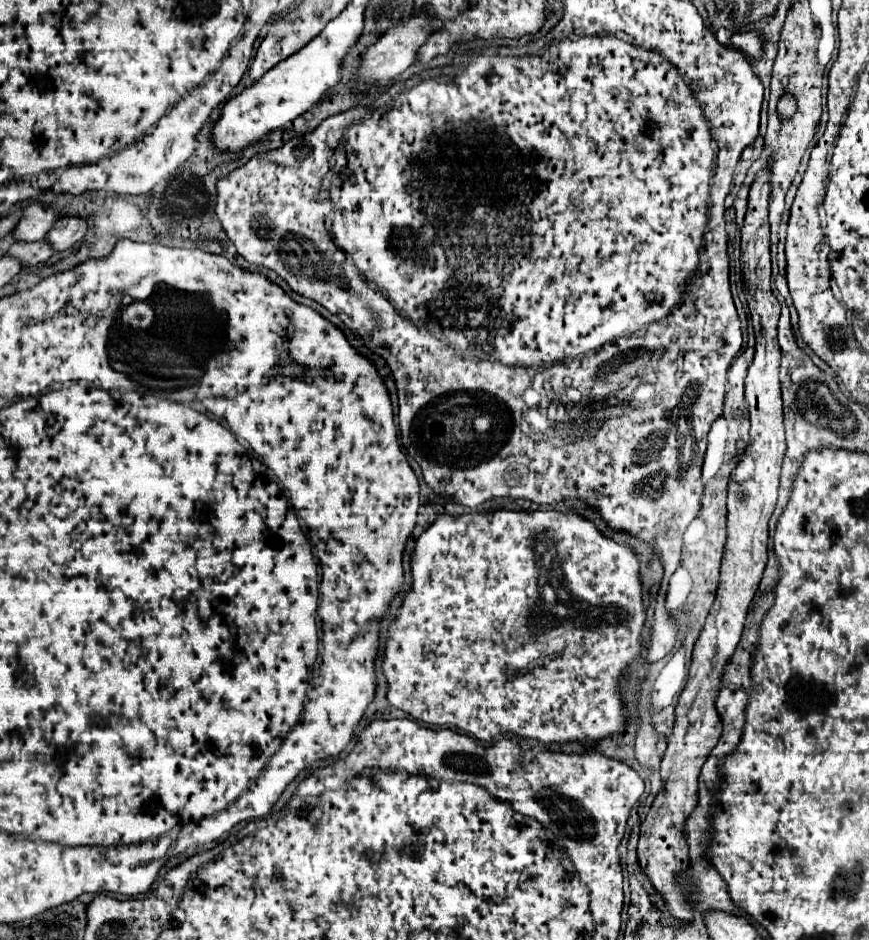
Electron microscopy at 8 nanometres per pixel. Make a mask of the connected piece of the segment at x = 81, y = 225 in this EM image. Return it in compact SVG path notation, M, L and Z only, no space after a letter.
M61 217L45 239L49 239L57 251L63 251L63 249L69 249L71 245L75 245L77 241L81 241L85 233L87 233L87 219Z

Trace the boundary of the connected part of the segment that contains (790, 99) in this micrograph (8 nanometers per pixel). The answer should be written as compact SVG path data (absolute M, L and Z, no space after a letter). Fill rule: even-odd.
M785 91L785 93L781 95L779 103L777 103L777 115L779 115L781 121L787 121L787 119L791 119L791 117L795 115L795 111L797 111L797 101L795 101L793 95L789 95L789 93Z

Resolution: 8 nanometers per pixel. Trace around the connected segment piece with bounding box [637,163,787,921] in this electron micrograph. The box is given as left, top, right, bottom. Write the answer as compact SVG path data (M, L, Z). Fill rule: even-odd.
M769 163L757 173L751 191L749 191L749 209L741 229L741 267L743 267L743 291L751 311L751 321L755 329L755 359L747 371L745 379L745 403L751 417L751 439L745 449L745 459L753 463L749 479L731 475L729 481L729 499L727 499L727 543L721 561L717 597L711 607L711 613L705 621L705 629L693 647L693 659L689 667L689 679L679 695L675 709L675 725L669 735L665 755L661 759L661 779L663 789L653 801L653 807L645 821L641 823L639 833L639 865L655 885L657 893L663 895L665 903L673 917L681 921L691 921L691 905L687 899L687 883L679 885L675 881L677 873L689 867L689 849L685 823L693 809L697 807L697 777L709 757L711 749L721 735L721 719L715 711L715 697L719 689L719 679L725 663L733 655L751 599L759 587L761 575L767 563L767 523L775 509L777 487L781 463L785 457L785 427L783 427L783 399L781 399L781 347L777 343L777 323L781 317L781 305L771 291L771 227L767 221L769 197L771 197L771 171ZM739 479L739 483L735 483Z

